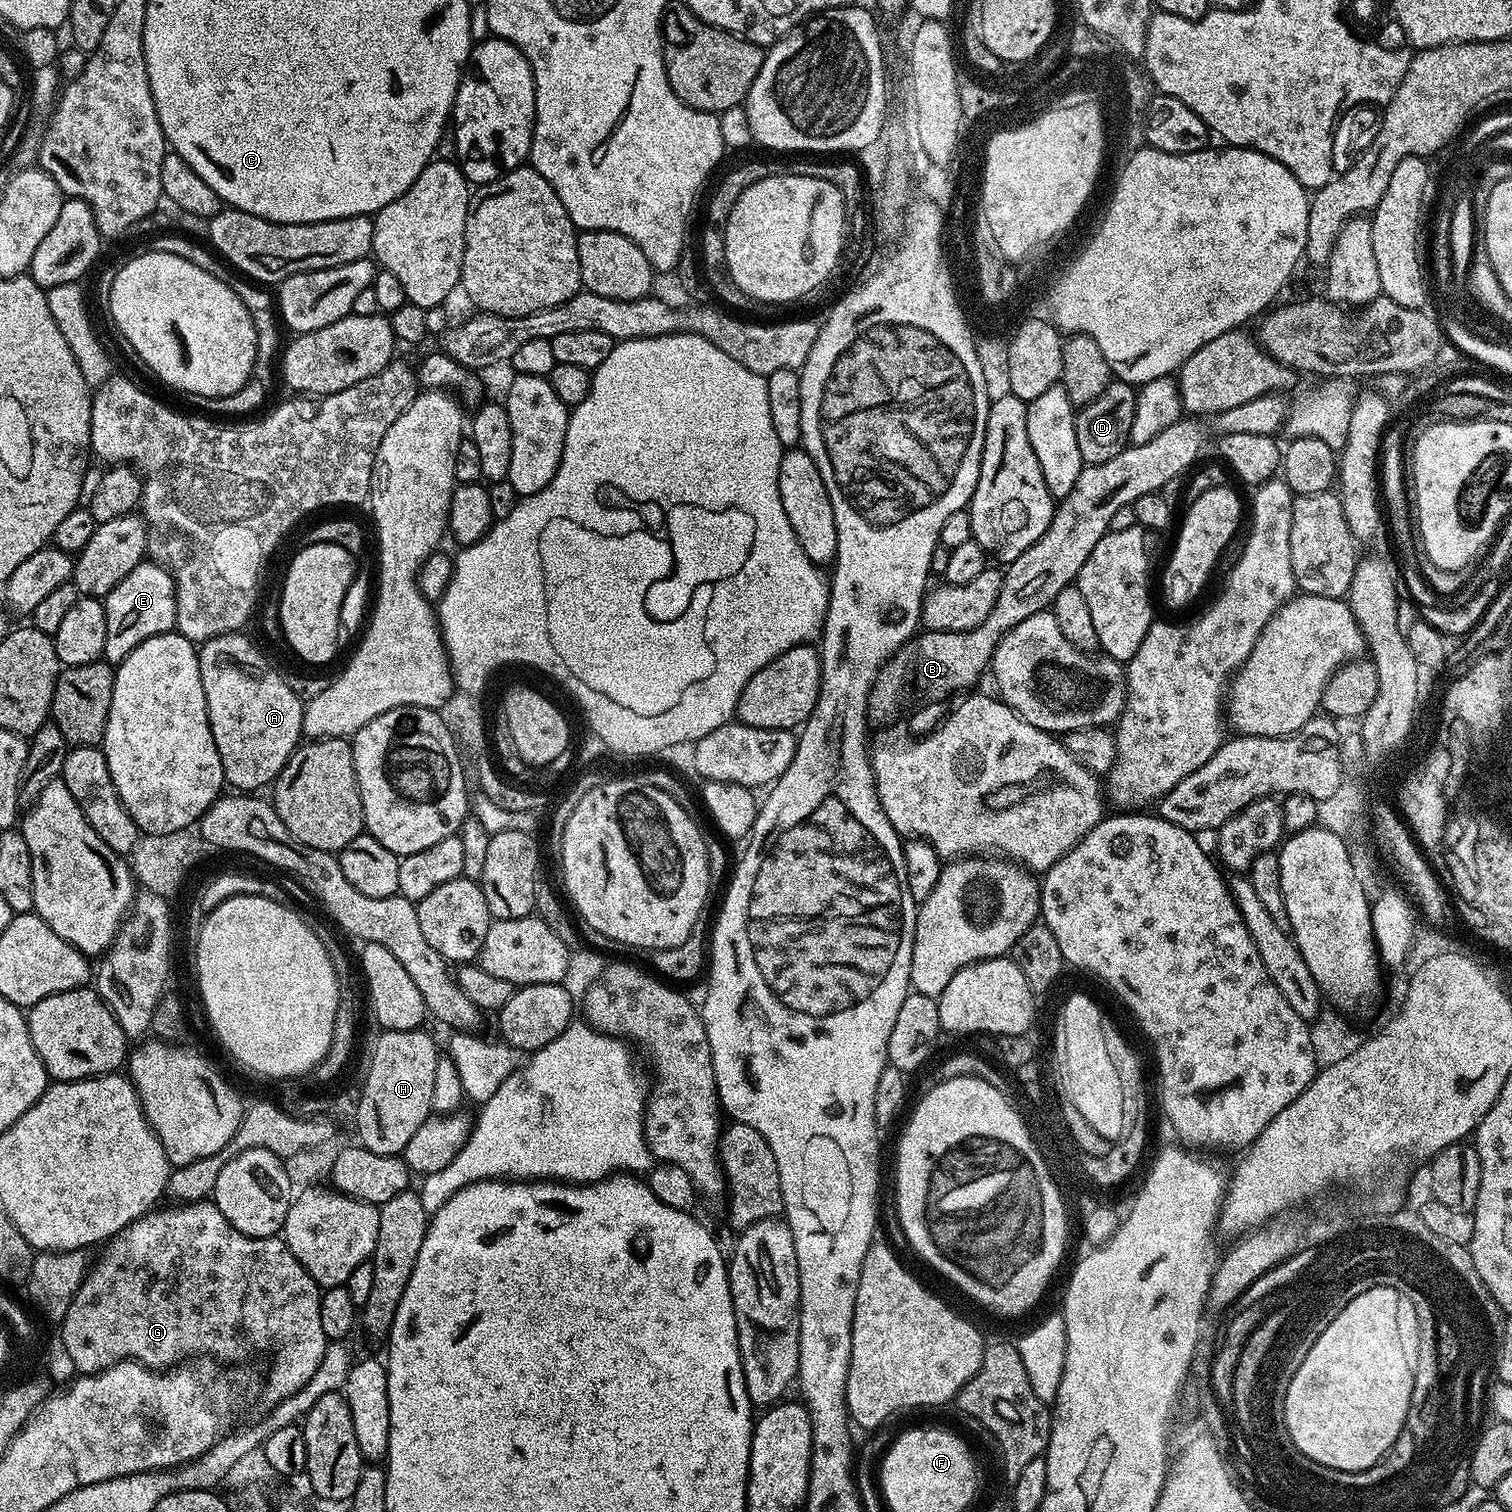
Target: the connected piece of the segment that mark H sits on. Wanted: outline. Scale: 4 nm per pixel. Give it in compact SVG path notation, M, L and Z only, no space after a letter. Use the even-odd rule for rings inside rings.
M387 1030L379 1033L376 1049L372 1052L372 1061L368 1064L368 1077L360 1088L360 1105L356 1111L354 1127L360 1131L359 1143L374 1154L394 1156L403 1153L406 1142L414 1138L418 1126L426 1122L433 1115L432 1099L434 1098L434 1072L438 1070L441 1053L436 1053L436 1044L424 1033L424 1030L411 1032L410 1030Z

